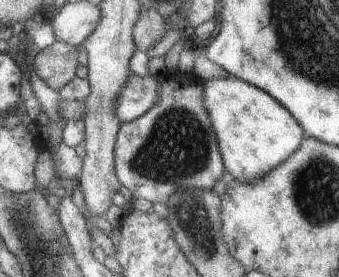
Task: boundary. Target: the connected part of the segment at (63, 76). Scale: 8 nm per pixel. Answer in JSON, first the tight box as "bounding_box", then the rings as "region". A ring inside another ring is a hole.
{"bounding_box":[35,41,79,91],"region":[[[55,41],[53,46],[41,49],[35,58],[35,72],[52,89],[60,91],[63,86],[76,77],[79,65],[78,46]]]}

